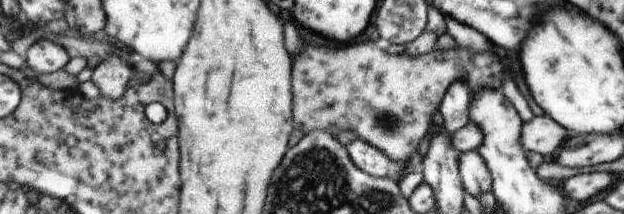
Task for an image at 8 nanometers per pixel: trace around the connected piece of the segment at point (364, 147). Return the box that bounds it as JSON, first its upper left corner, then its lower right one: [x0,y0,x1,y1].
[345,139,406,181]

